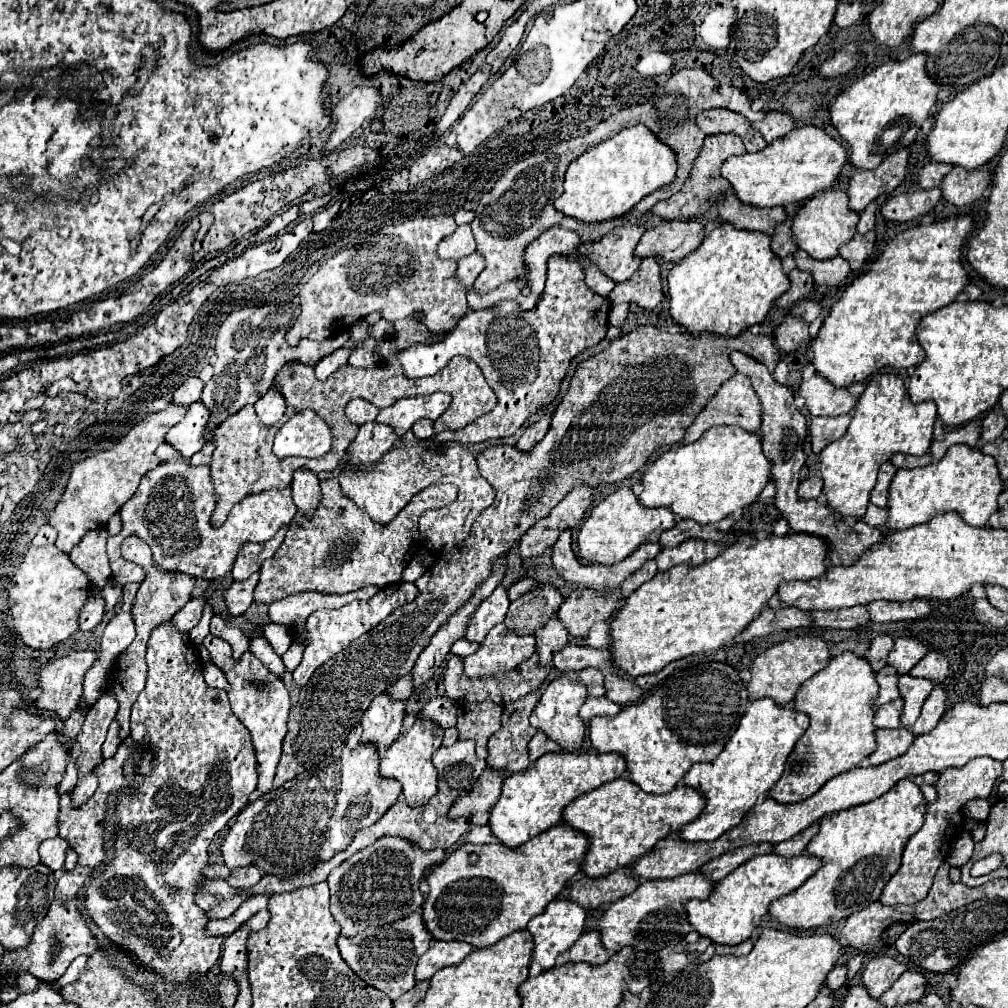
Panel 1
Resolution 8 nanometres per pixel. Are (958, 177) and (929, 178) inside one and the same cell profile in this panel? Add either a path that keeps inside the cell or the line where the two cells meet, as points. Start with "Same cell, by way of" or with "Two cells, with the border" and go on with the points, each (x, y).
Two cells, with the border (940, 187), (943, 178), (949, 172), (951, 172), (951, 170), (953, 170), (954, 165)

